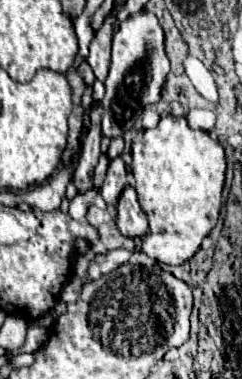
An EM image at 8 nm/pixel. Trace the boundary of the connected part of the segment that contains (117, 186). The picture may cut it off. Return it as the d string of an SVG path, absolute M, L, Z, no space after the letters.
M114 158L108 166L108 174L106 174L106 180L104 180L104 186L100 190L102 198L106 200L106 204L112 204L116 206L118 202L118 196L122 194L122 190L126 188L128 180L126 180L126 166L122 162L122 158Z

